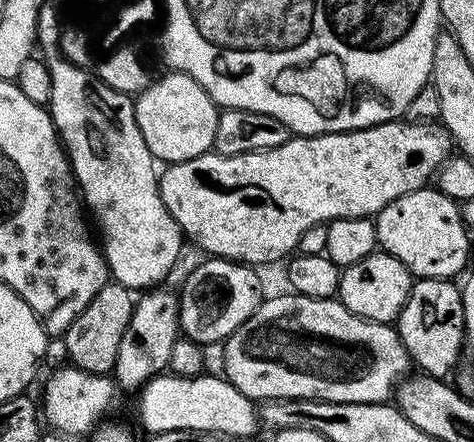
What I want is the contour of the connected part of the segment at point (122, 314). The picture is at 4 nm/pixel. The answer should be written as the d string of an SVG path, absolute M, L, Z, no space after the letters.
M116 282L105 284L103 290L99 290L99 294L91 298L91 302L87 302L87 310L83 310L83 314L79 314L65 331L68 363L96 376L110 375L116 366L119 342L131 322L134 303L135 296L130 289Z

